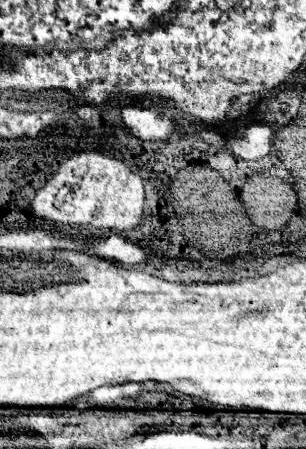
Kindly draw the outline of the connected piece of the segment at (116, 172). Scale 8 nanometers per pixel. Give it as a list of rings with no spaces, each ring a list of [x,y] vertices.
[[[98,151],[74,153],[60,165],[56,175],[36,193],[32,201],[32,213],[40,213],[36,215],[40,219],[116,231],[130,231],[138,227],[144,213],[142,207],[144,185],[140,175],[136,175],[126,163]]]

